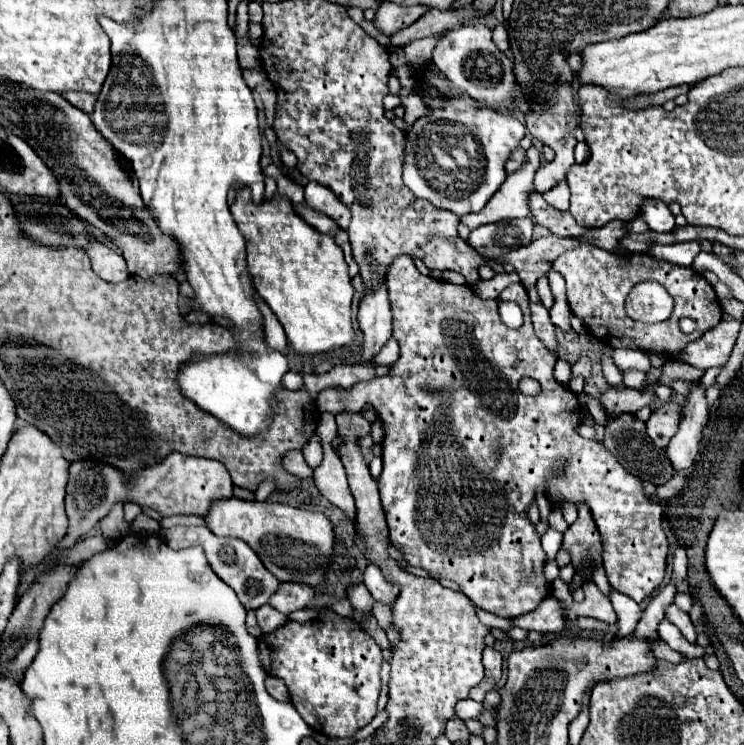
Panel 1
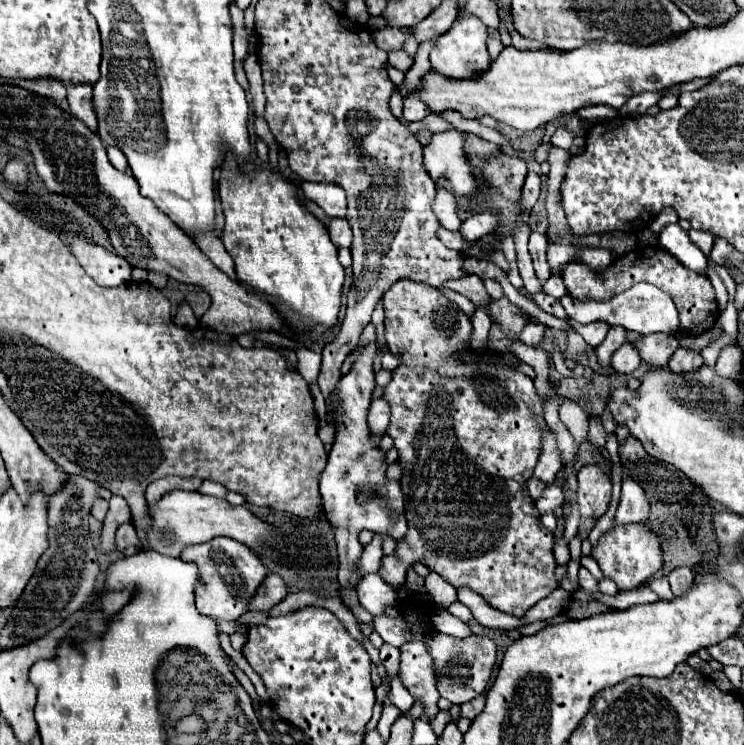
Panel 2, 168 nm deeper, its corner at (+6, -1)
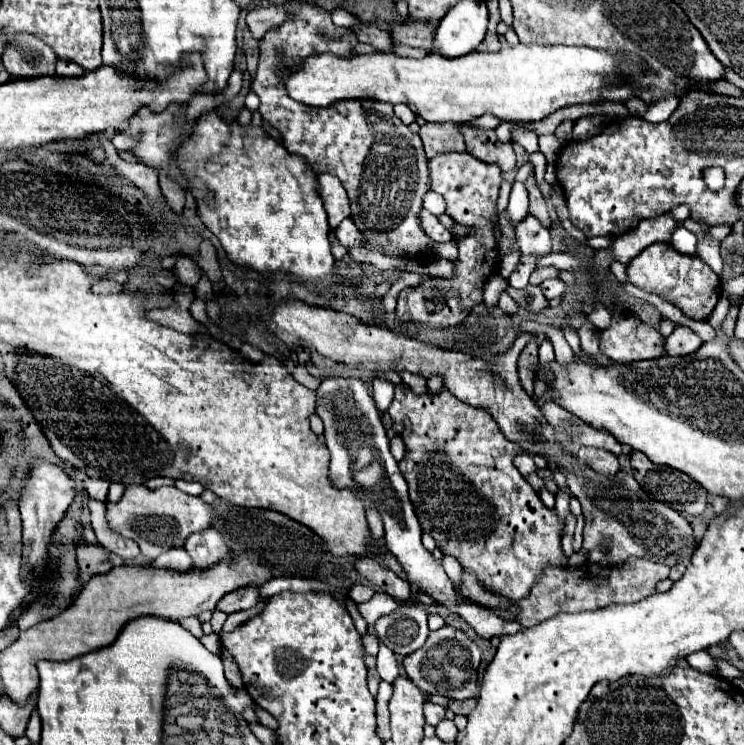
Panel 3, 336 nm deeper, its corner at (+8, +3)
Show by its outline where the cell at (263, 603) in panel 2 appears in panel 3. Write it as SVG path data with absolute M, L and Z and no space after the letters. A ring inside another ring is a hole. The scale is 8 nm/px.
M240 588L240 590L234 590L230 594L226 594L216 610L222 610L226 614L232 614L232 612L240 612L240 610L248 610L252 608L254 604L258 602L258 588Z

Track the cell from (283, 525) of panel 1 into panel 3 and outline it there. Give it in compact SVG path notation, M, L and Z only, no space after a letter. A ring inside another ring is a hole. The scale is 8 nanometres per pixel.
M128 486L118 502L106 500L108 526L114 532L138 542L142 554L150 560L158 558L170 548L182 548L190 532L210 528L212 516L214 510L200 496L188 496L176 486L162 486L158 490L150 490L146 486Z

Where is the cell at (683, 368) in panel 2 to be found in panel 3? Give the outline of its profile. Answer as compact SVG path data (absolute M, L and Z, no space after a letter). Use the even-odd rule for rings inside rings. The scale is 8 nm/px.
M686 326L674 328L674 332L666 338L666 350L670 356L686 356L696 352L700 346L702 346L700 336Z

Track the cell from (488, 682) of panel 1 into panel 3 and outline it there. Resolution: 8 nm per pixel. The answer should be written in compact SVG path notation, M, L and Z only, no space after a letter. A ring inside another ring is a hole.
M442 626L432 632L422 646L414 654L404 658L404 668L408 678L426 694L442 694L450 700L468 700L476 696L478 682L478 666L480 666L482 650L462 632L452 626Z

